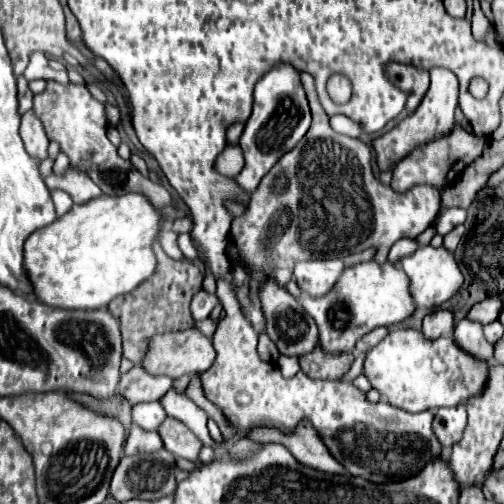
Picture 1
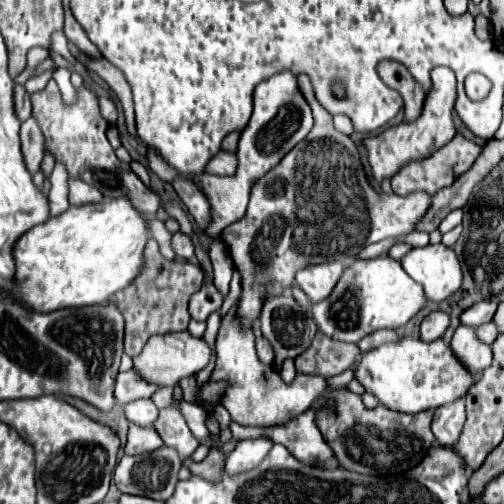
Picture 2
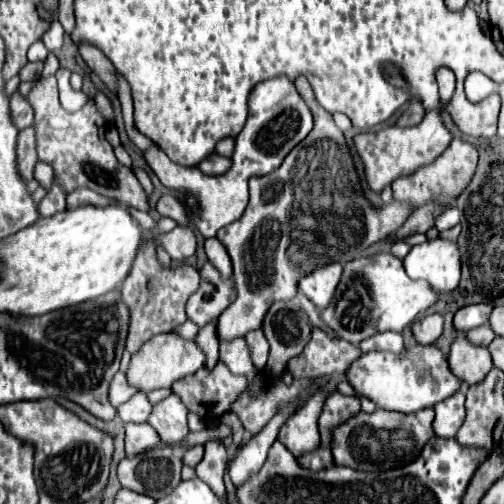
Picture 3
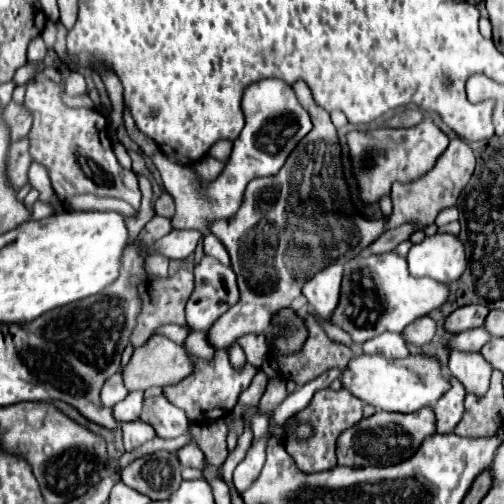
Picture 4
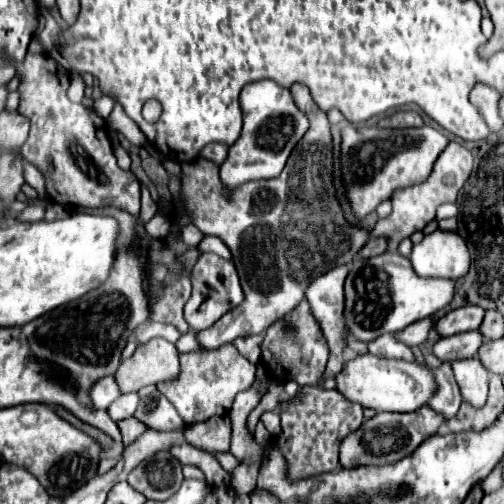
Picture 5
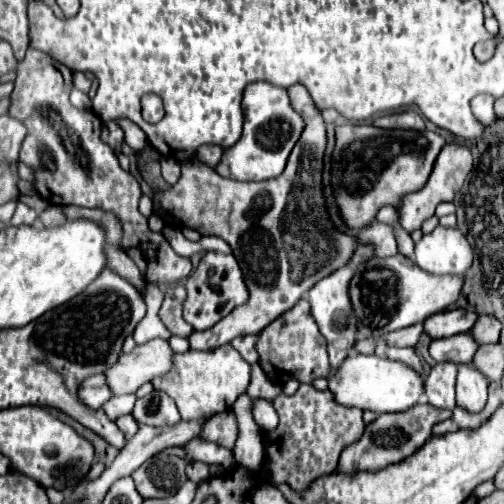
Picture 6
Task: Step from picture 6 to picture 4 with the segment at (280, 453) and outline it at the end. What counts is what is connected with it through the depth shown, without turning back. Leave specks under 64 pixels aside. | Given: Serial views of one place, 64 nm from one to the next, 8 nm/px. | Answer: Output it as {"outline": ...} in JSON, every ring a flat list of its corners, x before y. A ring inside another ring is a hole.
{"outline":[[330,388,316,392,316,396,312,398,312,404,304,410,298,412,298,416,304,416,304,420,312,420,312,428,316,432,316,436,312,436,312,440,308,440,308,444,296,444,296,440,286,440,286,450,288,454,294,458,296,466,304,472,320,472,320,470,328,470,336,466,336,438,342,432,342,428,350,428,350,424,356,424,362,418,362,400,358,400,356,396,352,396,348,390,340,390,334,392]]}

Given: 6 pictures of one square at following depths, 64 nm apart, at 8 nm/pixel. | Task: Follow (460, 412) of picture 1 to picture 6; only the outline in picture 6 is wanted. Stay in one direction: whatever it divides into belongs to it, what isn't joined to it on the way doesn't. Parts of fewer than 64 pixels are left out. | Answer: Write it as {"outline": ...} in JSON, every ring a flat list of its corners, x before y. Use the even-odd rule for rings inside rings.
{"outline":[[454,362,436,364,426,378,428,404,442,410,454,410,456,408,454,384,456,384,456,364]]}

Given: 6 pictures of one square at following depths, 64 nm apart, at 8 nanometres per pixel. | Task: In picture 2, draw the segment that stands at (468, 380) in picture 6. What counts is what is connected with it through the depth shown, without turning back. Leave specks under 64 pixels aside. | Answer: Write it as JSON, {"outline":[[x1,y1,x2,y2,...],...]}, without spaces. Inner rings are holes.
{"outline":[[460,324,452,336,452,350,460,356,462,364,468,364,476,374,480,374,488,364,492,364,492,348,476,336,476,328]]}

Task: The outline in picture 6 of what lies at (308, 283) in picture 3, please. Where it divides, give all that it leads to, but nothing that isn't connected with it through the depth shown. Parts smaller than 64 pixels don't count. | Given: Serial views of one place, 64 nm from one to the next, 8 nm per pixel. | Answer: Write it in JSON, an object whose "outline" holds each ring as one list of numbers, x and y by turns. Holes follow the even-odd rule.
{"outline":[[342,266,342,268,334,270,330,276,318,280,308,292,308,302,312,306,312,316,314,316,320,332,328,340,330,374,336,374,336,370,344,362,348,350,354,346,354,338,356,338,356,326,348,322,350,320,350,312,352,312,352,308,348,304,348,280,350,278,352,278,352,268,350,266]]}

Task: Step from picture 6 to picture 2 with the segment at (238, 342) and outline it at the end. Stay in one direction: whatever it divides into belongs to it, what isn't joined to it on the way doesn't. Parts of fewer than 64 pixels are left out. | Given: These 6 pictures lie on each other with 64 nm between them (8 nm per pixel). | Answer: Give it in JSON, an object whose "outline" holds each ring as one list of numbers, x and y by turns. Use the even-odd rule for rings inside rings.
{"outline":[[254,332,254,334,256,334,256,352,258,352,260,360,262,360,264,364,272,364,272,360,274,360,274,350,272,350,270,342,264,338,262,332]]}

